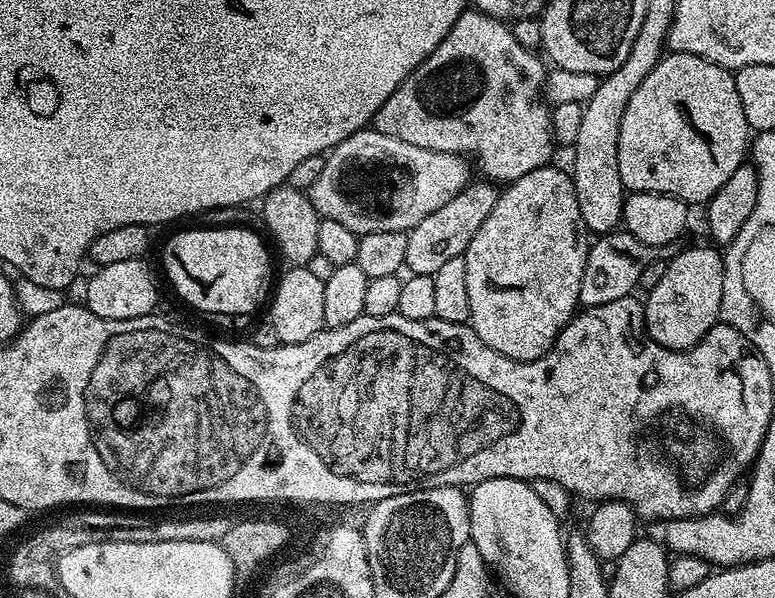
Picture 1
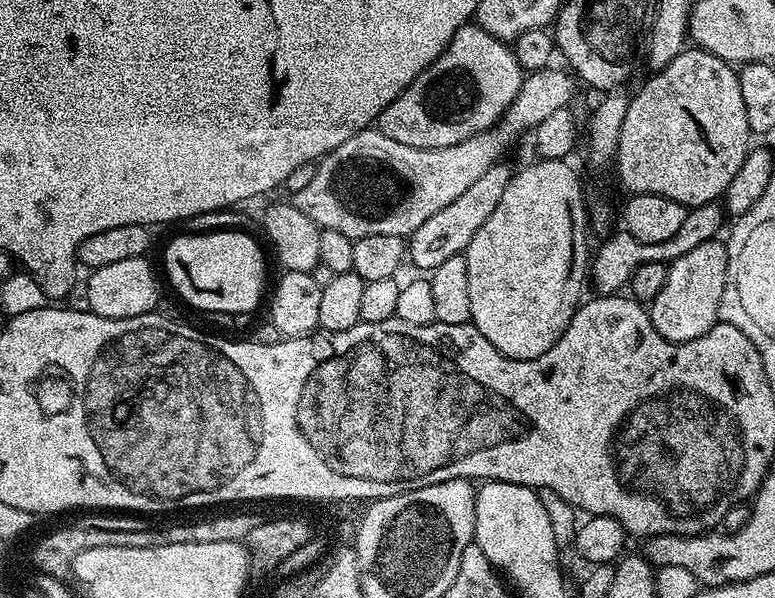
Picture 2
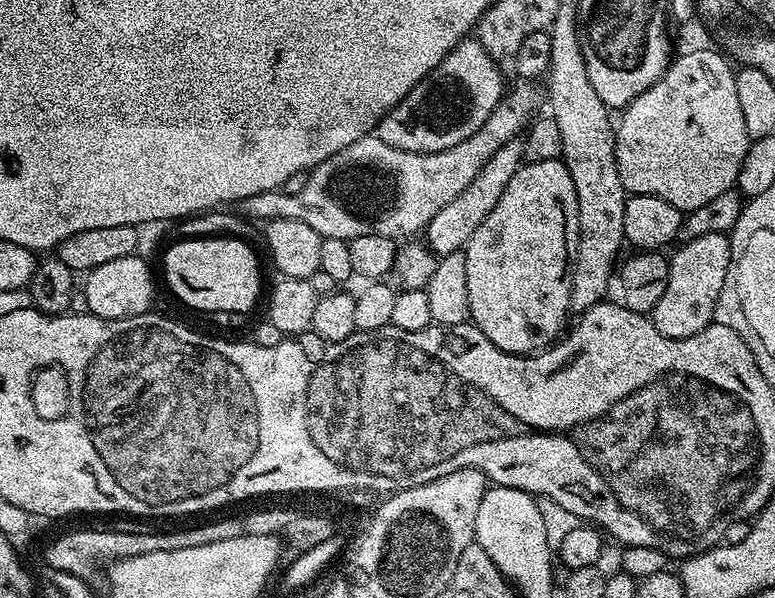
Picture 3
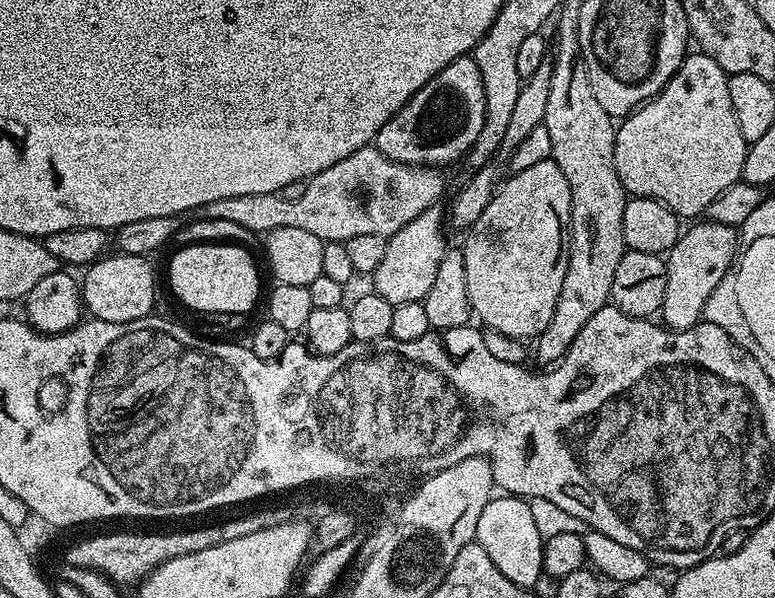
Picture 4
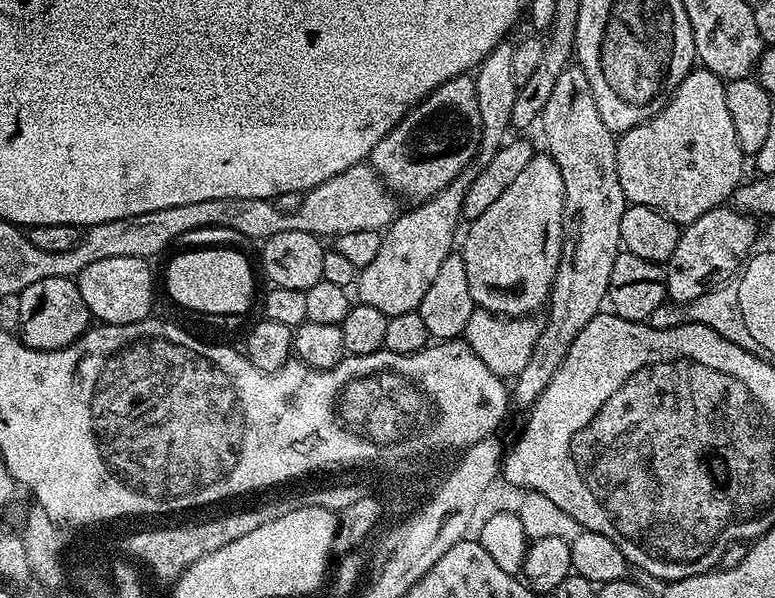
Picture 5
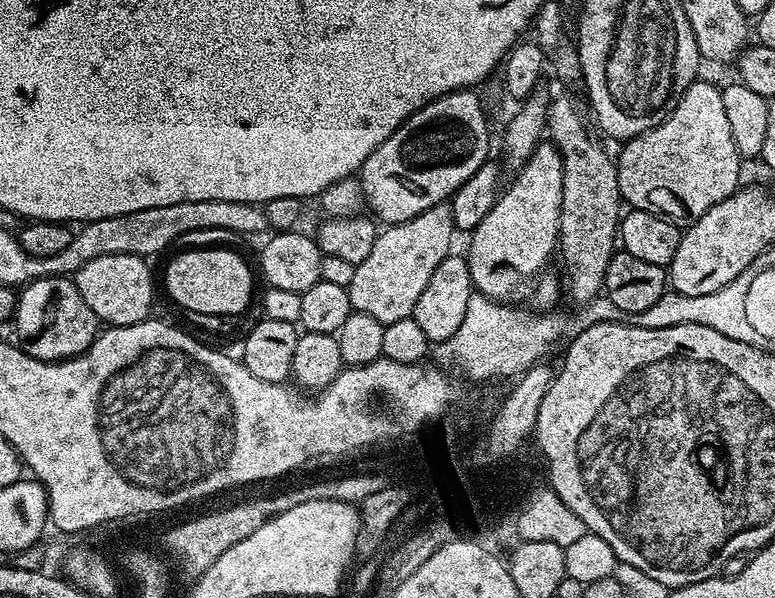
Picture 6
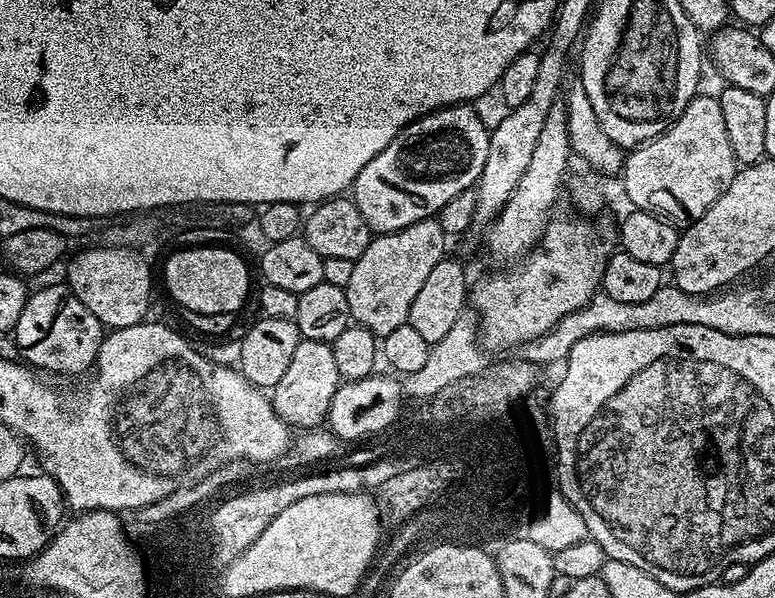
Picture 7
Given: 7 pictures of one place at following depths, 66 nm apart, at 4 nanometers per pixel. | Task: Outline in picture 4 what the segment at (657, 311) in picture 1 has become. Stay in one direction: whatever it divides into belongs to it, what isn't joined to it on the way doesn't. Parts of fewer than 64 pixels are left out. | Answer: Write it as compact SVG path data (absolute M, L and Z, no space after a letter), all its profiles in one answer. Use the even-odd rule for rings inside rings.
M696 222L693 228L685 227L676 244L666 253L666 298L662 302L659 315L669 329L692 328L701 323L704 307L722 282L722 278L732 271L738 255L738 232L726 224Z

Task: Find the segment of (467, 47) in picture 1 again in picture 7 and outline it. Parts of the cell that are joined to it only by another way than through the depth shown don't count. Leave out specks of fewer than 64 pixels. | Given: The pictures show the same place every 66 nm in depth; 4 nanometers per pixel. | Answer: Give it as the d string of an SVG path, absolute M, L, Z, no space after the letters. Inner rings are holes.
M471 103L452 104L407 124L358 174L350 198L362 210L373 233L397 232L414 222L433 219L452 198L471 189L486 166L489 125Z

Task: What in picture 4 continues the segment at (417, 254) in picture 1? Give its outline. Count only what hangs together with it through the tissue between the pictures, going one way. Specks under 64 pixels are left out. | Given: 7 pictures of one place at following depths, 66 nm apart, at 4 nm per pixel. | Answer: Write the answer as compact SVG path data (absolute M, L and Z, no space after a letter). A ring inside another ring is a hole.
M544 59L534 71L534 74L523 81L518 90L518 102L514 106L510 122L506 126L506 138L502 138L502 142L496 151L495 162L482 166L482 170L478 170L469 177L464 183L464 189L457 194L452 200L452 209L449 207L446 212L446 220L449 225L452 224L461 230L467 230L474 226L474 222L478 222L478 218L482 215L482 210L486 210L486 206L492 201L492 195L495 194L498 185L501 183L499 164L507 165L511 156L518 146L521 145L526 138L530 137L531 131L535 127L543 125L544 115L546 114L546 102L550 99L550 78L552 77L552 61Z

